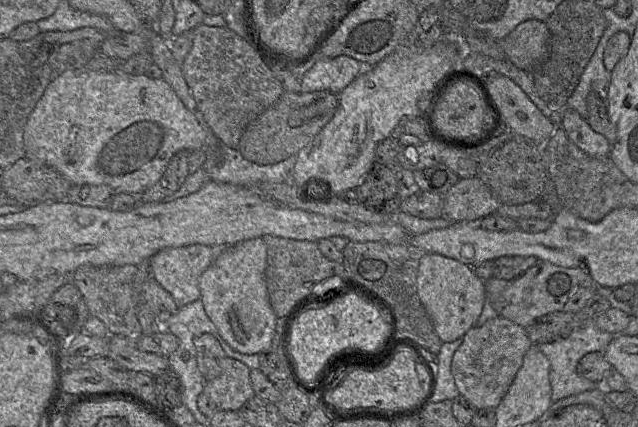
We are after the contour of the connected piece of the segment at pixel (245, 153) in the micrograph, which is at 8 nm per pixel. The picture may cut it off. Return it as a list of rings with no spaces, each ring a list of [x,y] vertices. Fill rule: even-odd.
[[[331,91],[284,92],[278,101],[255,118],[243,132],[239,148],[244,159],[261,165],[276,165],[297,155],[332,119],[338,107],[338,94]]]

